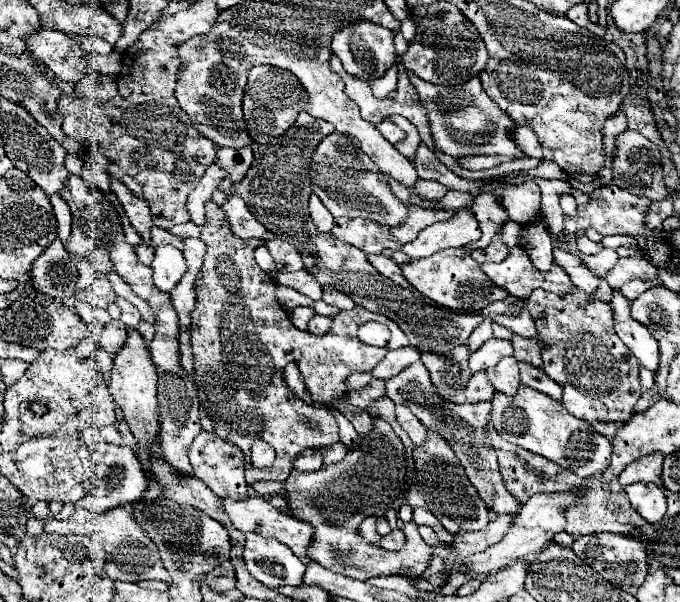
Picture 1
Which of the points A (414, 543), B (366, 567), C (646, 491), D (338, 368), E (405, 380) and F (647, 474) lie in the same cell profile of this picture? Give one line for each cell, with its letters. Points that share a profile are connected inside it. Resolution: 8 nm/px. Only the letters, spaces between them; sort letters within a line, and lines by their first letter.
A B
C
D
E
F

